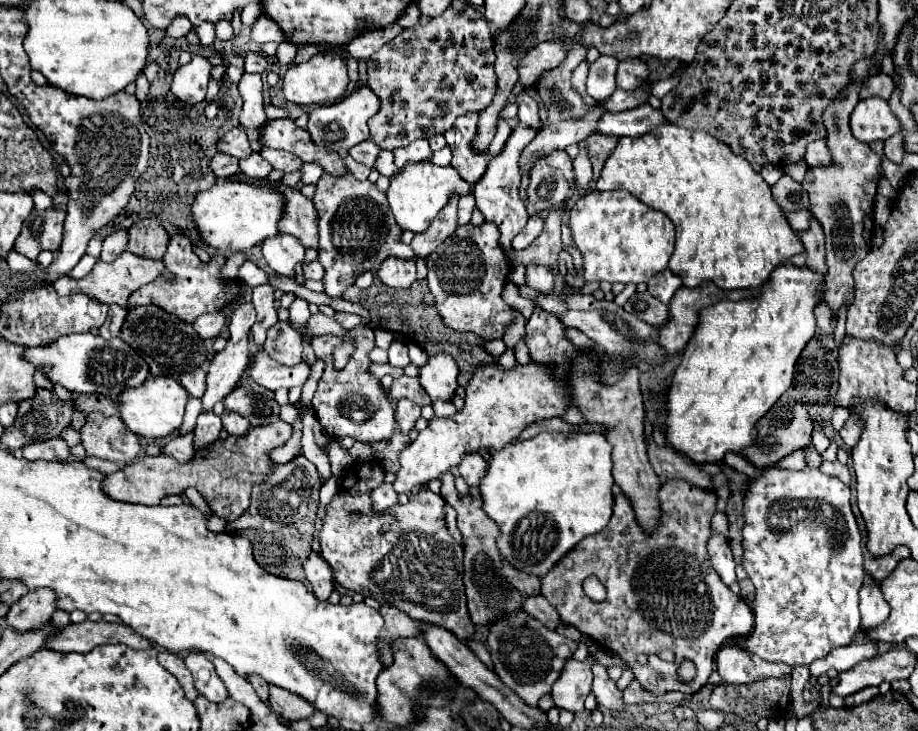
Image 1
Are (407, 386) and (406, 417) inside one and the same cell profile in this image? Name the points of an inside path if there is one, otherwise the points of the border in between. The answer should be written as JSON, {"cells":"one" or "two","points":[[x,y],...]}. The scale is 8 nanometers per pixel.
{"cells":"two","points":[[398,402],[401,399],[405,398],[409,401],[412,401],[414,404],[420,405],[422,408]]}

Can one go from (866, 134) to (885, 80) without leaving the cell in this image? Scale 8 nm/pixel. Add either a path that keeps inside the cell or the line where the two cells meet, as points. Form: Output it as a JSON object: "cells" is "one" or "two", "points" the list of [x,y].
{"cells":"two","points":[[860,100],[865,100],[866,98],[874,96],[883,97],[883,99],[888,100]]}

